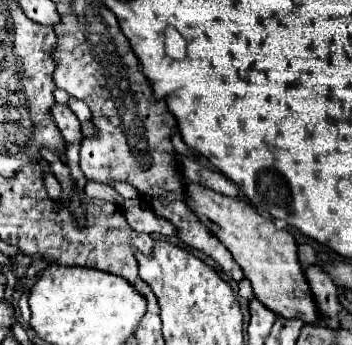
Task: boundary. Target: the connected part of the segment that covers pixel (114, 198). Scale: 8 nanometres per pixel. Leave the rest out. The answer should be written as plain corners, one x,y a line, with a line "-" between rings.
87,180
87,186
85,186
85,192
87,196
93,196
93,198
105,198
105,200
111,200
115,204
123,204
123,198
109,186
109,184
103,184
103,182
95,182
95,180

